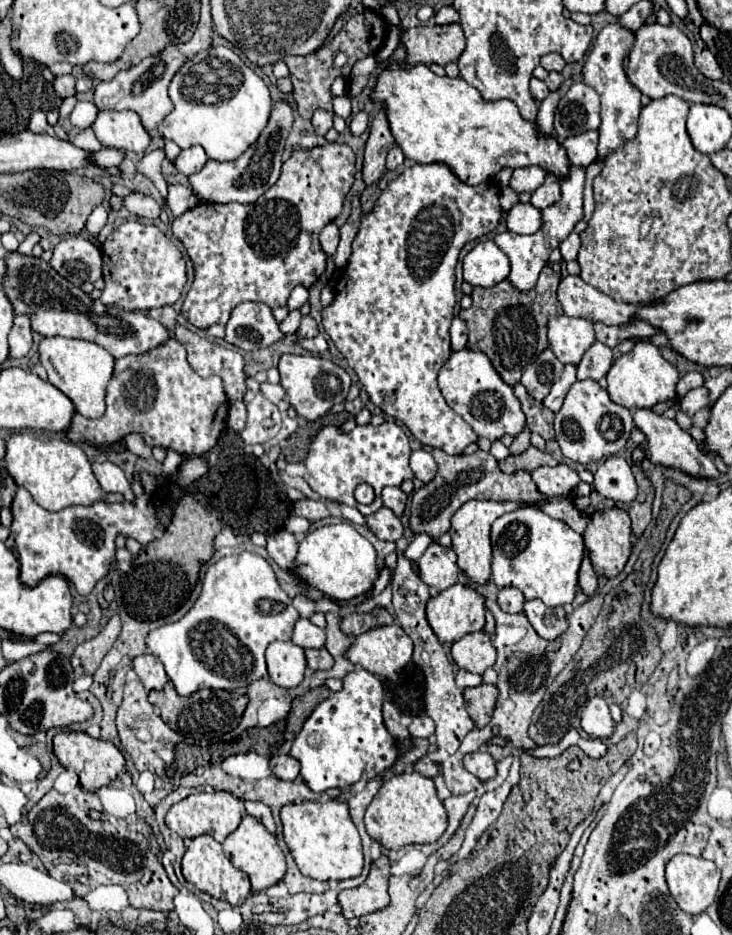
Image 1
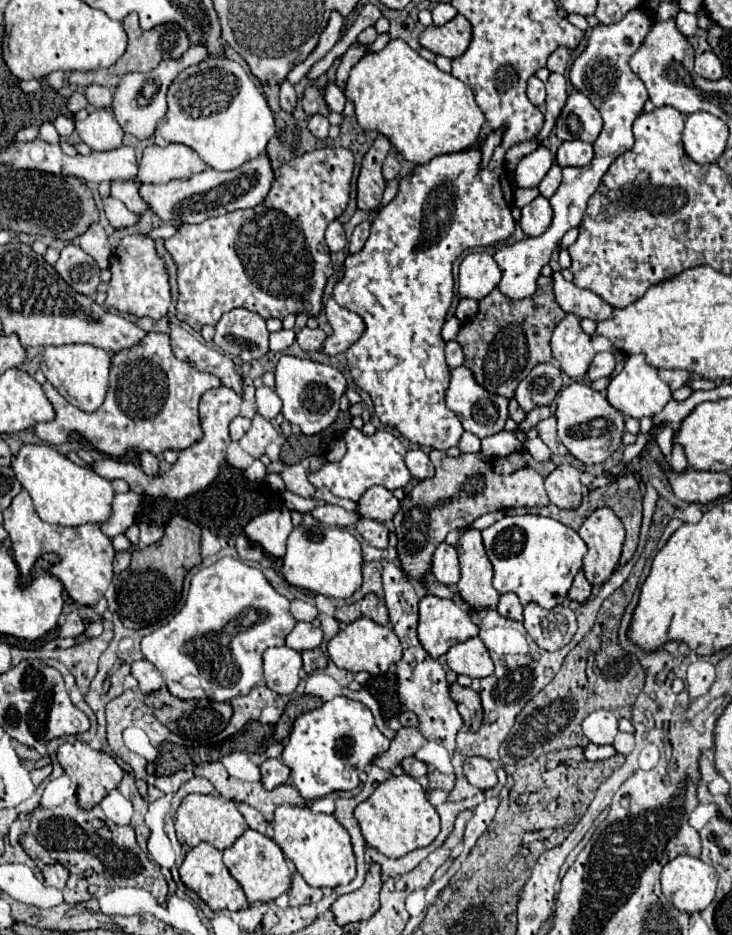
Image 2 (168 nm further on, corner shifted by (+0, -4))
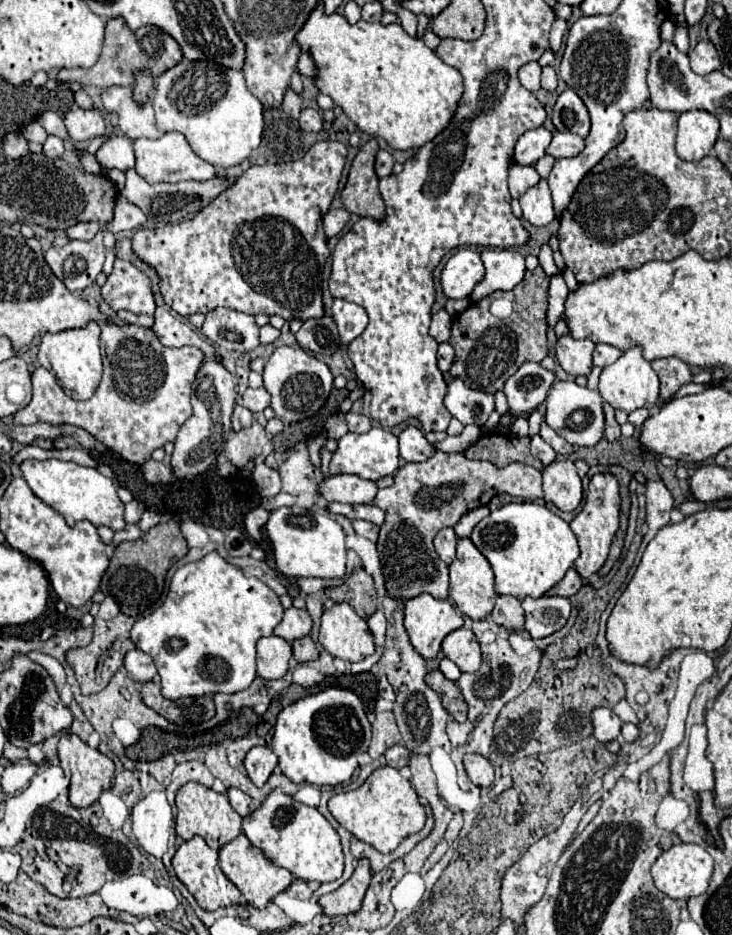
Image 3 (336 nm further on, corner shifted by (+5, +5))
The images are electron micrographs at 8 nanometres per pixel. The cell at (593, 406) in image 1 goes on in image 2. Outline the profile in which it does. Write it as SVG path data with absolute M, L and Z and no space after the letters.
M572 382L558 396L556 420L558 420L558 438L568 448L568 452L584 464L600 464L620 446L624 434L622 414L610 406L606 396L592 390L584 382Z

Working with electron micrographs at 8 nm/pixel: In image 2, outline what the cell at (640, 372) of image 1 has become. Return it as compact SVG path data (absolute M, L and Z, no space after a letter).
M632 354L626 358L626 364L620 374L616 374L608 384L608 402L622 414L642 420L644 416L658 414L672 398L672 392L668 390L668 384L660 380L658 370L650 366L644 358L644 354Z

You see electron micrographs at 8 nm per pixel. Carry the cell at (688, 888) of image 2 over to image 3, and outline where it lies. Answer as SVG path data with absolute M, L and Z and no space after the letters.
M693 843L673 845L665 853L661 853L651 867L655 887L671 899L691 899L691 897L703 895L709 887L711 873L713 873L711 855L701 845L693 845Z

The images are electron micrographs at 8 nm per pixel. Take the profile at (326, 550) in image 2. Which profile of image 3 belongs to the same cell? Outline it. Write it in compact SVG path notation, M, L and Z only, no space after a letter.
M299 505L275 509L265 525L267 537L273 543L273 555L277 571L285 577L321 577L321 579L341 579L347 569L347 547L345 531L331 517L317 513L313 509L303 509Z

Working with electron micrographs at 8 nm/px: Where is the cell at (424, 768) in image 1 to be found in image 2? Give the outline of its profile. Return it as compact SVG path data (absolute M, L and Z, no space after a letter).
M410 756L410 758L404 758L402 762L400 762L400 766L404 768L404 772L408 774L408 776L412 776L412 778L422 778L422 776L426 776L426 764L424 762L420 762L420 760L416 760L414 756Z

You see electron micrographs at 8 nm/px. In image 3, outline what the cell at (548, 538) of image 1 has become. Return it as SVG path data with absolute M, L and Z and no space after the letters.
M539 503L503 505L475 525L471 541L493 567L495 591L517 599L543 597L579 557L579 543L569 523Z

